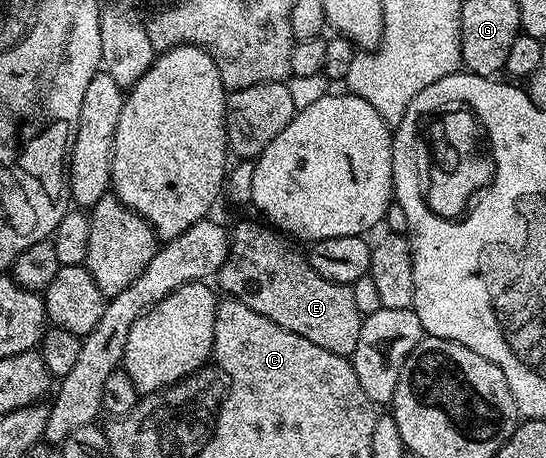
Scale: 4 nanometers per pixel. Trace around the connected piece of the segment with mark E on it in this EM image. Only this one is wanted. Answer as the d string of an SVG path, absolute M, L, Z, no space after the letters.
M246 219L236 224L234 231L232 227L230 256L218 270L217 286L222 286L229 298L268 317L268 321L276 321L276 325L308 337L312 345L320 345L328 353L353 356L364 316L356 309L352 286L320 277L310 267L307 256L303 252L301 255L283 232L265 222L257 222Z

